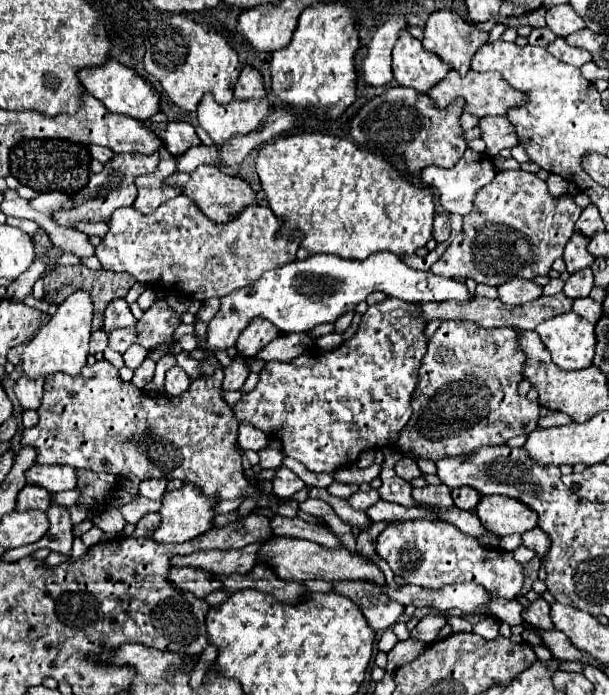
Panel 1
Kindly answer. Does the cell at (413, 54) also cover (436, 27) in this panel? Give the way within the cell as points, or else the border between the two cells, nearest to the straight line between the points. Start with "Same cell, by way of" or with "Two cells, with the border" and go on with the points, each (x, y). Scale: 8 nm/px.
Two cells, with the border (422, 42), (423, 48), (425, 50), (428, 50), (430, 53), (436, 54), (441, 60), (451, 63), (454, 69)

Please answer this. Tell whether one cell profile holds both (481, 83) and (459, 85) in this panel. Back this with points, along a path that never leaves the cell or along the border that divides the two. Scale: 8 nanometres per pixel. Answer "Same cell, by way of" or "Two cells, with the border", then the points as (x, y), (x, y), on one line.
Same cell, by way of (471, 88)

